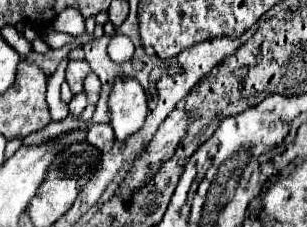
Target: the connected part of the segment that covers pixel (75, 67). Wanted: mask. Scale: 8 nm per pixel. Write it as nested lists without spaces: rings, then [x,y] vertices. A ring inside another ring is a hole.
[[[69,61],[65,79],[67,79],[73,95],[77,95],[77,93],[83,91],[83,79],[87,77],[89,71],[91,71],[91,67],[87,67],[87,61]]]

